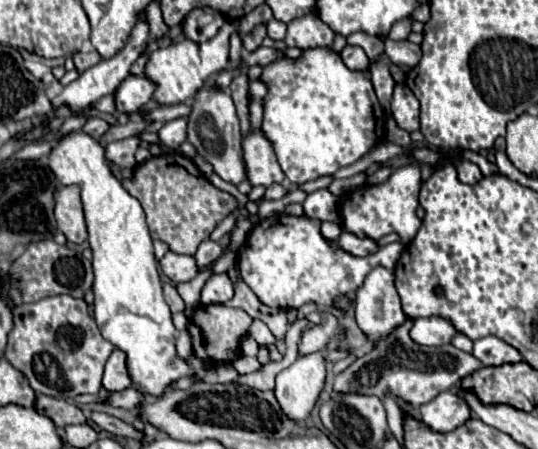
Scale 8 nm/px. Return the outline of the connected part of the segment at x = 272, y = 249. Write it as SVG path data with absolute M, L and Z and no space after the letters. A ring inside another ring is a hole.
M284 214L284 220L280 220L280 218L264 220L264 222L256 224L256 228L250 232L246 244L240 248L236 266L240 270L242 280L250 286L250 290L258 296L258 300L262 304L266 304L268 308L290 308L290 310L296 310L308 302L314 302L318 306L332 306L340 296L354 296L356 290L362 286L366 274L372 268L376 268L376 266L394 268L396 260L400 258L400 254L404 250L404 246L400 242L392 242L392 244L382 246L378 252L374 252L366 258L352 256L350 252L342 250L338 246L338 242L334 242L334 246L332 246L332 242L322 236L320 224L322 222L308 218L308 216L286 216Z

